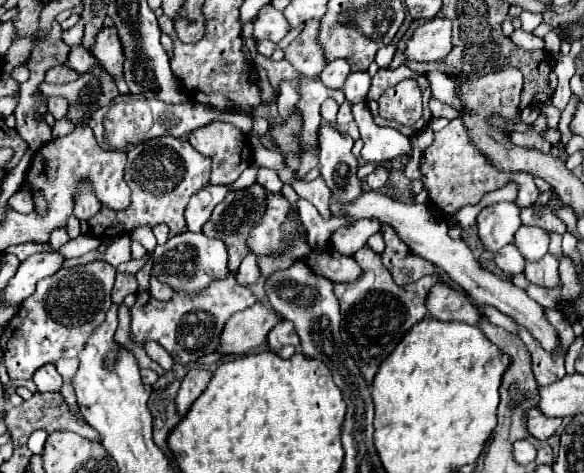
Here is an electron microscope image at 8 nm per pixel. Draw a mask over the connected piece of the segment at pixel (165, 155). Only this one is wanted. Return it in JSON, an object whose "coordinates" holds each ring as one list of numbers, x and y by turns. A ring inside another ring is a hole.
{"coordinates":[[159,137,139,143,127,153,125,179,131,187,131,205,123,211,111,211,101,207,99,215,87,221,89,233,95,237,115,237,121,233,131,233,137,227,149,227,165,223,173,235,183,233,185,219,183,209,189,203,191,195,201,187,209,185,211,179,211,159,203,157,191,147,187,137]]}

